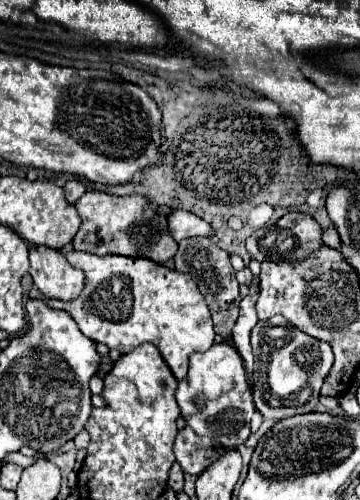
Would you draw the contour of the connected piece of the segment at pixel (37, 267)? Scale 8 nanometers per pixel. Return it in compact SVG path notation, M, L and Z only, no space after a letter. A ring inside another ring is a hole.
M48 246L30 248L30 274L46 298L76 300L84 288L84 272L70 266L60 250Z

